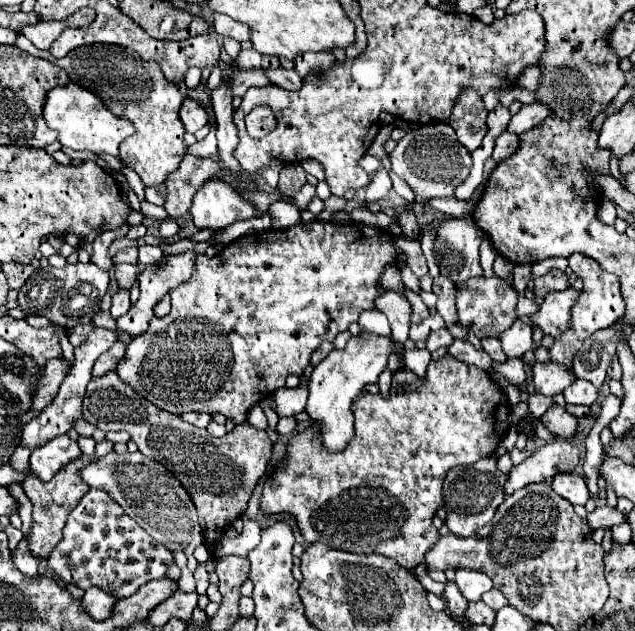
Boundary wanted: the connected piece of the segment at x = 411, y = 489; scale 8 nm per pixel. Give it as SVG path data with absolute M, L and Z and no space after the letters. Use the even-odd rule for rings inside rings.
M443 356L437 362L431 364L433 370L427 372L425 380L419 378L419 386L415 388L415 374L409 370L401 370L395 374L393 380L393 388L391 388L391 396L383 398L381 394L373 396L369 392L361 394L355 398L353 404L353 414L355 414L355 436L353 442L347 446L347 450L343 452L327 452L321 444L319 444L319 436L315 436L315 428L307 428L303 434L297 434L287 448L289 460L273 474L273 478L265 484L263 488L263 496L261 496L261 508L265 514L277 514L277 512L291 512L301 528L301 534L307 542L323 542L335 550L345 550L345 552L353 552L353 554L381 554L387 558L395 558L403 568L407 570L415 570L419 564L425 562L425 554L439 542L439 530L433 526L433 518L437 514L437 508L443 506L443 498L441 498L441 490L443 490L443 480L445 474L455 468L455 466L465 466L465 464L473 464L475 460L483 458L483 456L491 456L495 452L495 448L499 446L505 430L507 430L507 416L509 416L509 402L507 396L503 394L501 388L497 388L497 384L491 380L491 376L487 372L483 372L481 368L471 368L467 364L459 364L459 360L451 358L451 356ZM397 386L403 386L403 392L397 392Z

